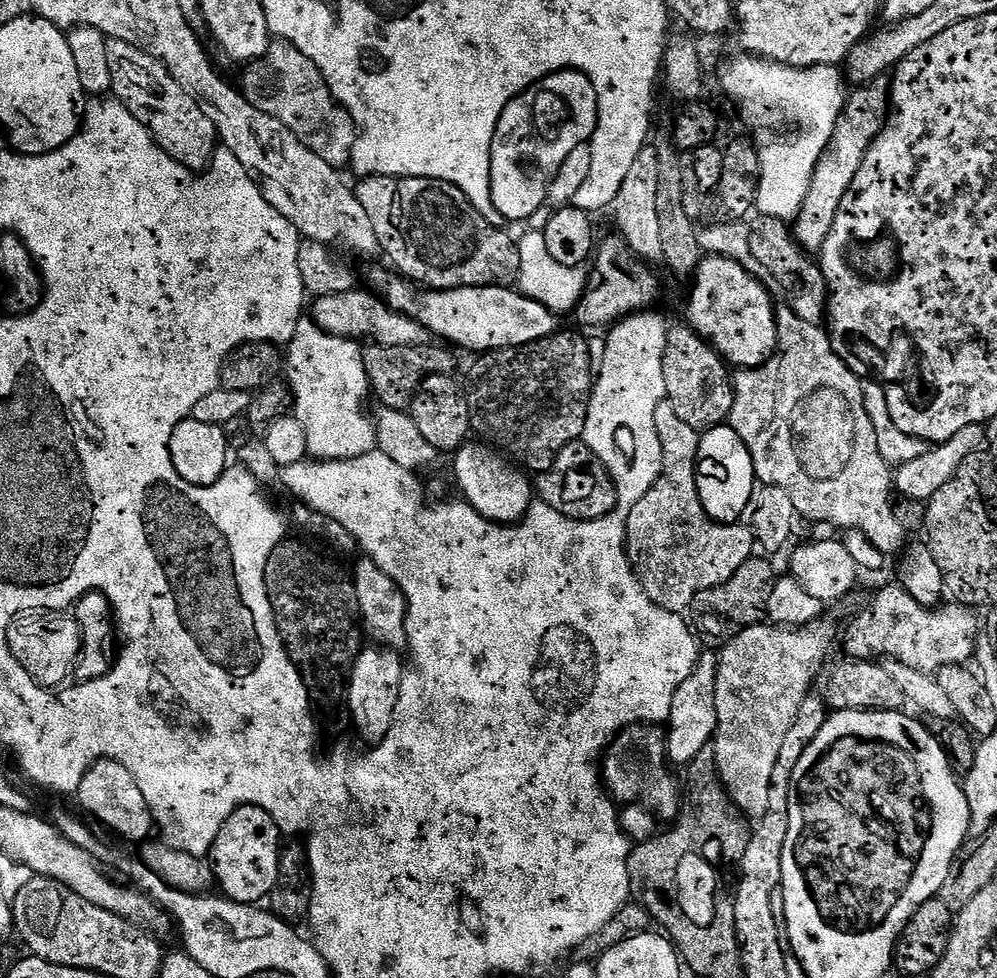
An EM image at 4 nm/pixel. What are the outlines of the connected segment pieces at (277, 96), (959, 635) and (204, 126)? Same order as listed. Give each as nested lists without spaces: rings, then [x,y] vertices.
[[[276,40],[261,60],[252,61],[241,72],[244,73],[238,87],[250,106],[262,110],[262,114],[270,114],[270,118],[278,118],[302,146],[314,150],[330,167],[337,170],[349,167],[358,129],[347,110],[337,104],[319,67],[302,50],[287,40]]]
[[[896,582],[873,596],[876,597],[853,618],[844,636],[843,655],[847,659],[887,658],[910,666],[910,670],[937,674],[943,667],[967,665],[975,657],[980,624],[973,609],[955,602],[937,607],[920,605]]]
[[[108,40],[109,66],[112,75],[111,91],[115,99],[138,118],[148,129],[148,135],[170,158],[174,158],[191,172],[207,169],[213,152],[218,147],[214,122],[202,114],[202,110],[174,82],[174,78],[150,54],[138,50],[121,40]]]

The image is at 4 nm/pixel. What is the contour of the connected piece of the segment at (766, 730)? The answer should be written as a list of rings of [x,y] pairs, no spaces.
[[[821,616],[802,627],[784,627],[768,622],[744,629],[725,643],[718,654],[715,678],[715,710],[718,711],[716,735],[712,747],[715,750],[716,765],[720,781],[728,798],[751,821],[765,816],[770,804],[774,765],[782,748],[783,739],[797,717],[802,702],[813,691],[813,684],[819,676],[832,642],[836,626],[829,616]]]

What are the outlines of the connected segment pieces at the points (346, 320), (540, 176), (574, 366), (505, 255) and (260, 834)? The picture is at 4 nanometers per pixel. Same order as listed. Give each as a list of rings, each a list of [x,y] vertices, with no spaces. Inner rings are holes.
[[[355,288],[345,293],[317,298],[313,301],[313,308],[312,305],[310,308],[311,317],[317,327],[330,335],[354,339],[358,342],[364,342],[364,339],[368,338],[366,341],[369,345],[398,347],[433,343],[432,333],[426,331],[420,323],[412,319],[411,316],[395,312],[390,305],[384,303],[379,295],[371,291],[368,292],[362,288]]]
[[[571,70],[551,72],[550,75],[543,76],[538,83],[508,103],[506,110],[502,110],[498,118],[490,150],[490,192],[494,198],[494,206],[498,206],[498,214],[502,214],[505,221],[528,220],[543,204],[545,206],[549,203],[548,191],[555,175],[575,148],[591,141],[596,119],[601,114],[598,93],[590,78]]]
[[[557,330],[546,339],[523,348],[515,351],[497,348],[494,352],[483,353],[477,360],[480,361],[469,370],[466,383],[472,432],[483,443],[531,473],[550,469],[557,454],[568,443],[579,441],[584,435],[594,383],[594,362],[592,366],[592,352],[587,342],[572,332]]]
[[[365,176],[358,183],[360,184],[355,185],[354,191],[366,214],[369,215],[370,224],[378,237],[381,253],[388,256],[396,266],[395,271],[399,275],[411,280],[413,284],[423,286],[428,290],[443,290],[445,288],[512,288],[519,281],[519,243],[515,239],[511,240],[503,232],[505,230],[503,227],[486,222],[486,218],[482,218],[482,214],[478,214],[478,210],[474,210],[470,198],[466,198],[466,194],[462,194],[462,190],[458,190],[458,186],[454,186],[450,182],[431,180],[430,178],[414,178],[413,176]]]
[[[253,804],[234,810],[234,814],[230,814],[230,818],[226,818],[220,827],[210,853],[210,863],[219,891],[229,900],[253,906],[259,905],[263,896],[264,899],[271,897],[272,887],[278,878],[282,851],[280,840],[282,841],[282,833],[266,810]]]

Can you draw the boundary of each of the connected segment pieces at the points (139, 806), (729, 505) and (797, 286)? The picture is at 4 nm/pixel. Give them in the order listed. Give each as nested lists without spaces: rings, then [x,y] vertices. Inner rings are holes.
[[[100,760],[82,778],[82,786],[74,793],[75,799],[80,799],[80,804],[100,824],[105,824],[112,832],[117,832],[124,840],[138,840],[144,842],[154,832],[152,811],[146,806],[146,798],[138,782],[134,782],[134,774],[126,770],[126,766],[113,760]]]
[[[731,426],[710,428],[701,435],[696,463],[696,485],[706,514],[719,524],[735,525],[739,521],[736,519],[744,511],[749,511],[758,488],[756,471],[746,442],[738,438]]]
[[[757,215],[751,221],[749,238],[753,258],[767,276],[775,278],[778,286],[782,286],[782,294],[786,294],[786,304],[790,306],[790,310],[794,310],[794,314],[798,314],[798,318],[806,322],[823,325],[828,311],[828,283],[824,269],[801,248],[793,229],[778,218]]]

